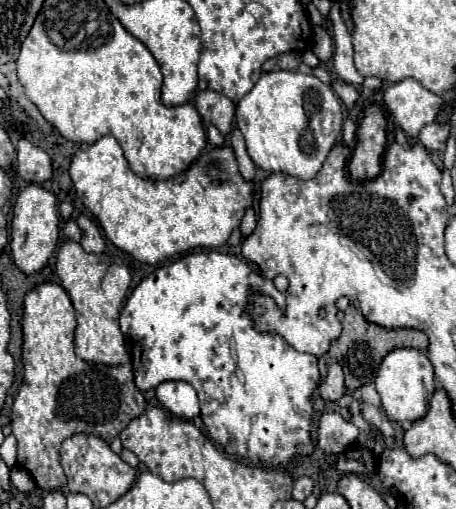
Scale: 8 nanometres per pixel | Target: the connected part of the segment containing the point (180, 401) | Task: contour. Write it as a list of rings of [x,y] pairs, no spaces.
[[[162,382],[156,388],[158,402],[178,418],[192,420],[200,414],[196,390],[188,382]]]

